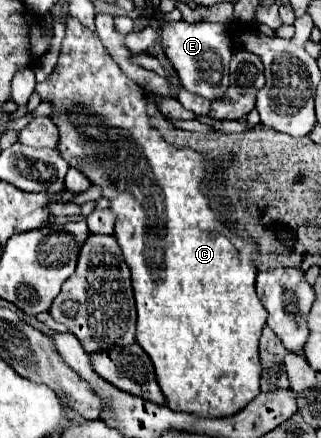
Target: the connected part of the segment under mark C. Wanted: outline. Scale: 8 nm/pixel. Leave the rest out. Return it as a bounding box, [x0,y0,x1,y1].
[37,18,267,418]

